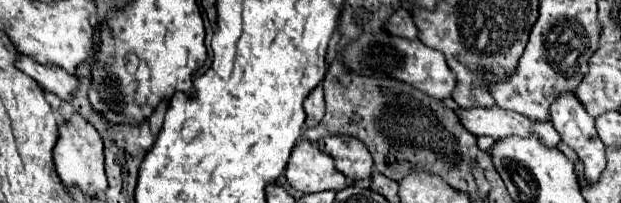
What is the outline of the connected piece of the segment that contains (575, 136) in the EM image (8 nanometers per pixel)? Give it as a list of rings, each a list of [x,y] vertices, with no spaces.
[[[563,93],[551,105],[551,123],[561,139],[585,163],[587,181],[595,183],[605,169],[605,145],[599,141],[595,119],[585,113],[585,107],[573,93]]]

